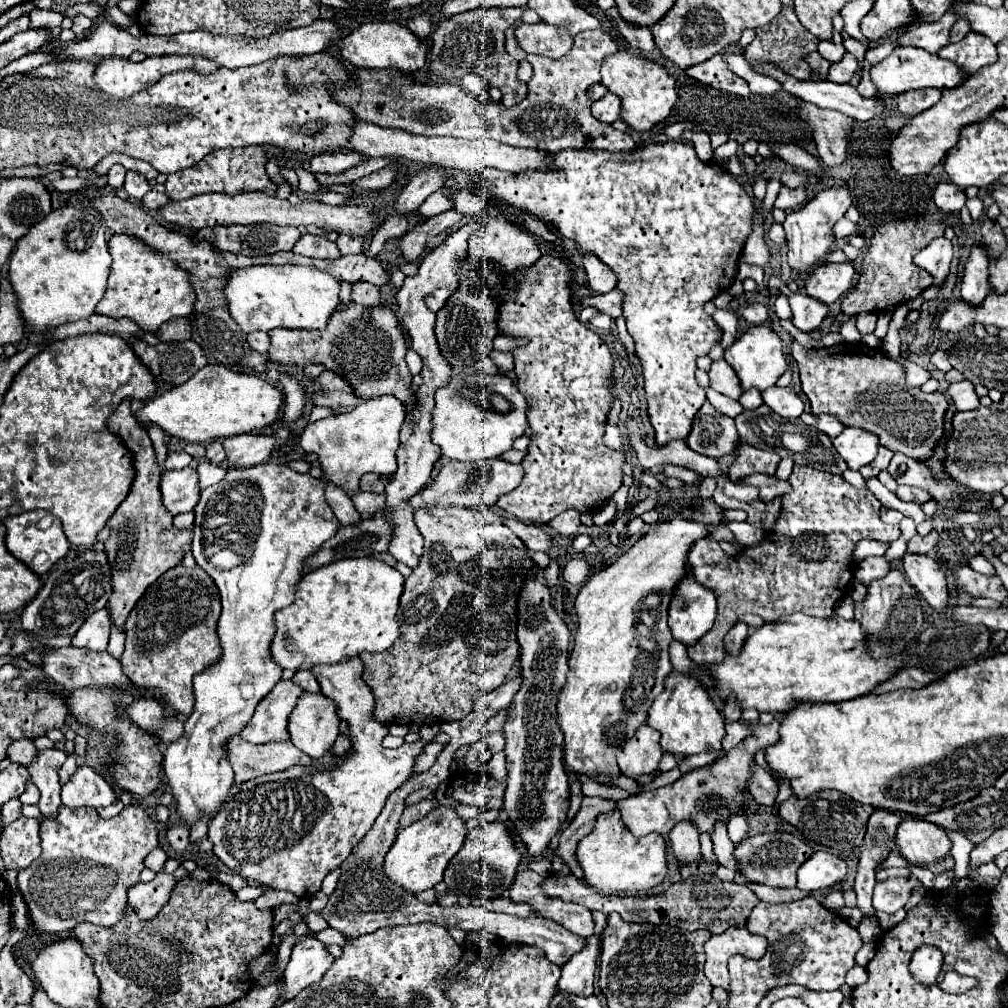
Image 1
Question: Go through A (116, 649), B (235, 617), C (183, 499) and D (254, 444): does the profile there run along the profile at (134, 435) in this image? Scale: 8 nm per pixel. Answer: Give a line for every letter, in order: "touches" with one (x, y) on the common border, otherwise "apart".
A: touches (117, 626)
B: touches (191, 540)
C: touches (162, 498)
D: apart

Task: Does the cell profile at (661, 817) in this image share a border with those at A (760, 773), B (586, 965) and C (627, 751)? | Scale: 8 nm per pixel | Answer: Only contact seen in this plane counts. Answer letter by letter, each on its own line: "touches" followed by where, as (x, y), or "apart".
A: touches (747, 777)
B: apart
C: apart

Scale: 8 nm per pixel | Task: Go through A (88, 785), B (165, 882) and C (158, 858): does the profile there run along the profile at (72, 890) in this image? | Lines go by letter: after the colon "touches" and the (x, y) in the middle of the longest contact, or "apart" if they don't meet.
A: touches (78, 808)
B: touches (127, 893)
C: touches (147, 855)

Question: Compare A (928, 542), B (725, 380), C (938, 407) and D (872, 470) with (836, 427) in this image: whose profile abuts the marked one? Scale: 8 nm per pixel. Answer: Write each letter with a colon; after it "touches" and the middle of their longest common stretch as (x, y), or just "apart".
A: apart
B: apart
C: touches (829, 414)
D: apart

